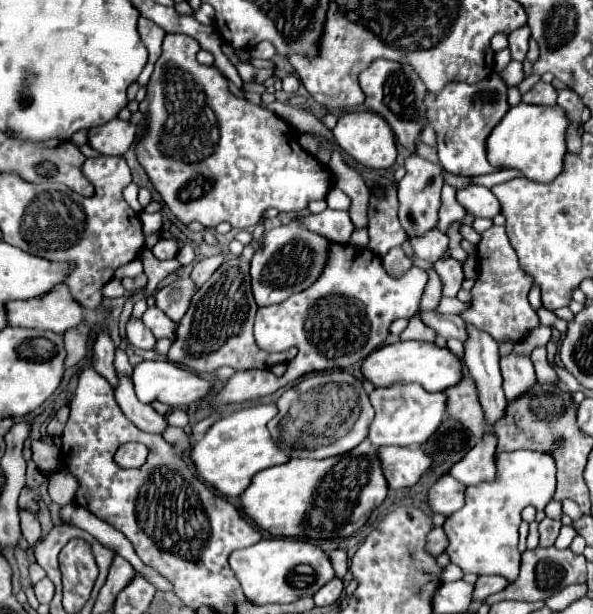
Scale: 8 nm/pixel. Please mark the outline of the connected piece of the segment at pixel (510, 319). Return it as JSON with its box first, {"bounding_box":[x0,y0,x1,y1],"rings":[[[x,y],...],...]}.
{"bounding_box":[462,227,540,343],"rings":[[[490,227],[482,233],[482,241],[478,243],[480,251],[480,275],[476,285],[472,287],[474,303],[468,311],[462,313],[464,321],[474,323],[480,331],[490,333],[498,343],[504,339],[520,341],[526,337],[536,325],[540,325],[536,311],[528,303],[528,291],[532,287],[532,277],[520,269],[518,257],[506,237],[504,227]]]}

